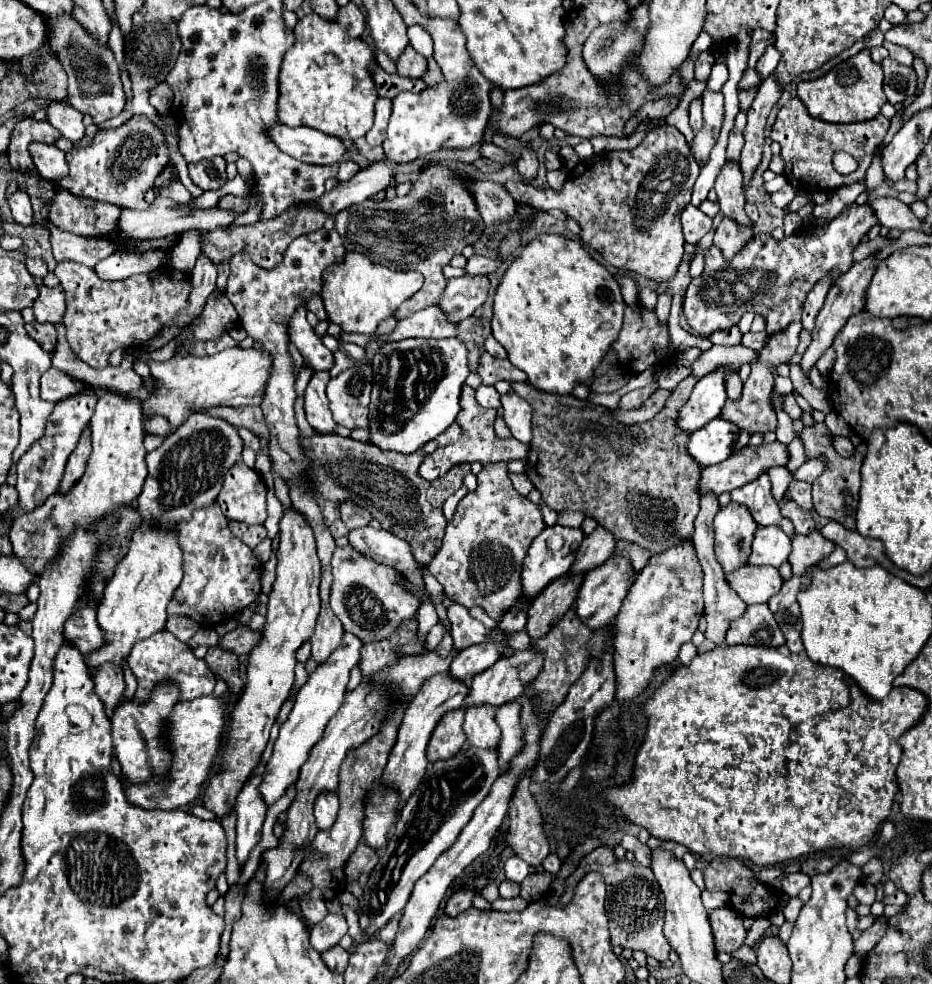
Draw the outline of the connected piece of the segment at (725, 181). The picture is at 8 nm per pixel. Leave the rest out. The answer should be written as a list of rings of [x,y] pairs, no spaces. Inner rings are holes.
[[[726,162],[720,176],[716,178],[714,190],[718,194],[718,204],[724,216],[734,218],[734,222],[738,222],[738,226],[742,228],[754,228],[754,224],[750,222],[750,218],[744,212],[744,192],[742,192],[742,172],[738,162]]]

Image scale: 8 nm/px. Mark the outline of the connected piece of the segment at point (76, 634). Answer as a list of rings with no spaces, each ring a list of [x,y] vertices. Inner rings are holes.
[[[76,610],[64,624],[64,638],[72,642],[82,654],[92,654],[94,650],[100,650],[106,644],[106,638],[102,636],[102,630],[96,620],[96,612]]]

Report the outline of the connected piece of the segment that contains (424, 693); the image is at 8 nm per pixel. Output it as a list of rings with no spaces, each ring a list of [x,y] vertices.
[[[448,672],[446,674],[434,674],[434,678],[428,678],[422,684],[422,690],[418,690],[418,694],[408,704],[408,708],[404,712],[404,718],[402,718],[402,724],[398,728],[396,744],[390,752],[390,758],[388,758],[388,764],[386,764],[386,770],[384,770],[386,784],[398,788],[400,794],[402,794],[400,796],[400,806],[404,806],[408,796],[416,790],[420,778],[424,776],[424,772],[428,768],[426,744],[428,744],[430,734],[436,728],[440,716],[444,716],[448,710],[462,708],[468,692],[470,692],[470,686],[466,682],[460,682],[460,680],[452,678]]]

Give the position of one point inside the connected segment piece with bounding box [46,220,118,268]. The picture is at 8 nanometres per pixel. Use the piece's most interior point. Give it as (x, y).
(89, 251)

